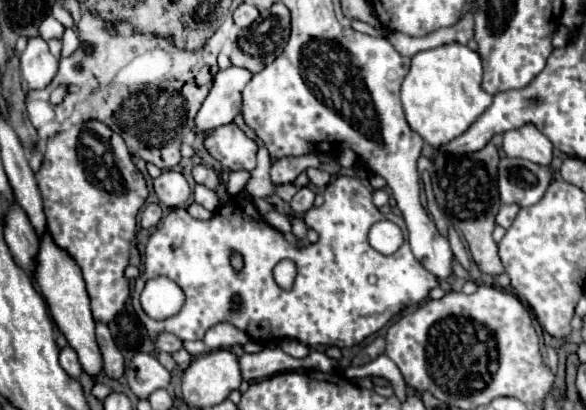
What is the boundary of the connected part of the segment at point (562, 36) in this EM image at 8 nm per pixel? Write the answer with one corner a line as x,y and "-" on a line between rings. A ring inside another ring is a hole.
560,25
553,34
552,46
553,48
561,48
566,46
569,39
570,30
564,25

